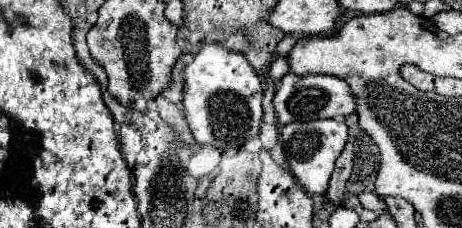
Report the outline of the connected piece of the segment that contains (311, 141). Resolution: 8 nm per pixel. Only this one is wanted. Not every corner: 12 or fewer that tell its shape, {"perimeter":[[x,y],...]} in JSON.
{"perimeter":[[342,119],[288,123],[282,143],[298,183],[328,191],[346,145]]}

